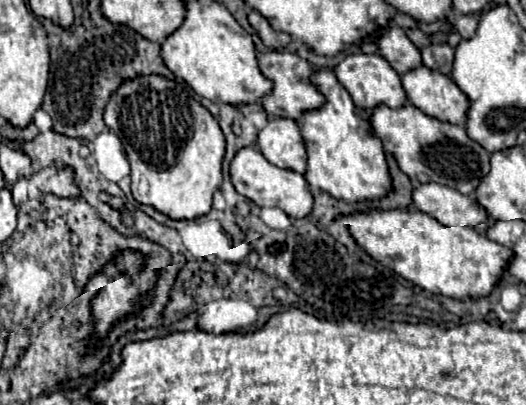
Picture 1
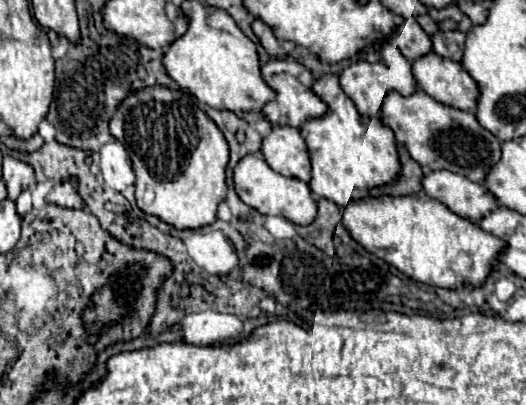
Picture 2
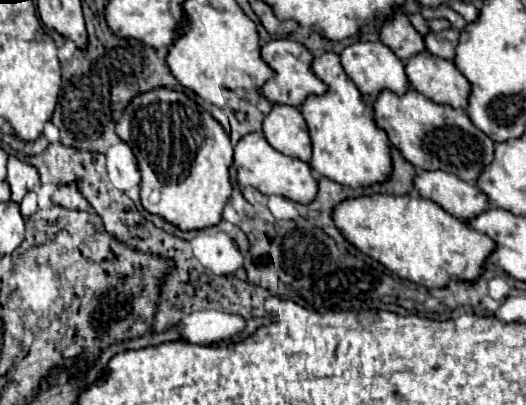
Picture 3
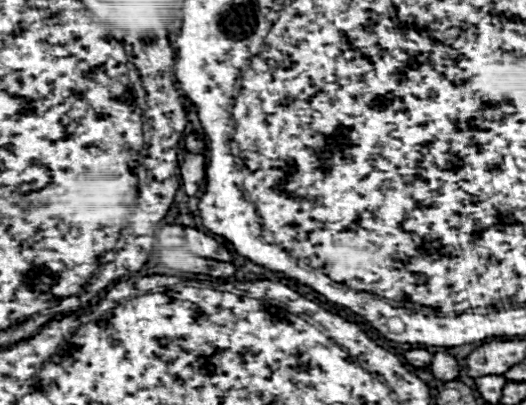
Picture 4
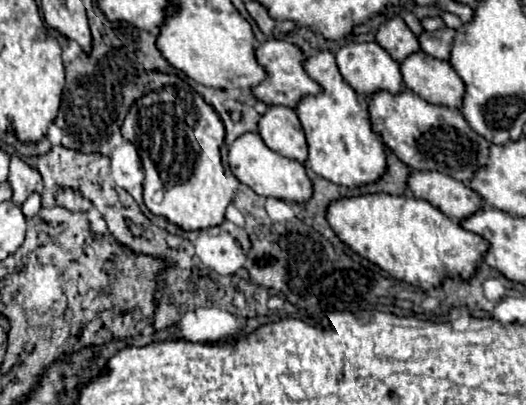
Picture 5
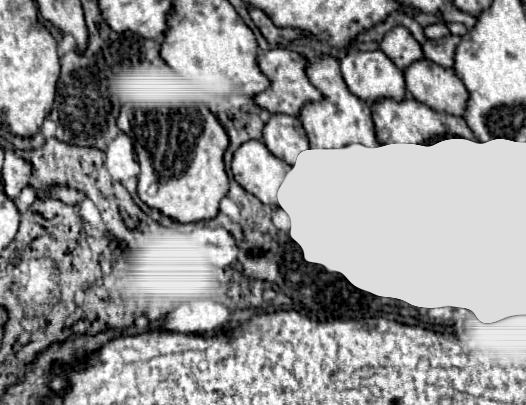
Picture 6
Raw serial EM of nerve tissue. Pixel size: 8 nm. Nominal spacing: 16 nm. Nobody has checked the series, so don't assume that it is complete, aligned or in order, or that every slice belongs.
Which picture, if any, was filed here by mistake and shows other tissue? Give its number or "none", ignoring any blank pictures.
4

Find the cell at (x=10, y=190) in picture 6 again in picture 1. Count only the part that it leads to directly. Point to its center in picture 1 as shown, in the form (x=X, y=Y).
(x=16, y=164)

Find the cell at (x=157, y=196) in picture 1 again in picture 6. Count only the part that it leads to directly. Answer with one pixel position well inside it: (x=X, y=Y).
(x=181, y=144)

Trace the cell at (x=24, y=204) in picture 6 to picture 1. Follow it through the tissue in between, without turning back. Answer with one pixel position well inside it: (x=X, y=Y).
(x=20, y=192)

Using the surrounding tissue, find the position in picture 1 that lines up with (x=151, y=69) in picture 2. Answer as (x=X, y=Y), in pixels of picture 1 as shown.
(x=147, y=61)

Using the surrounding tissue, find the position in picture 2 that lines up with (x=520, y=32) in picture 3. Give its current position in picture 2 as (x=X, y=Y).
(x=525, y=32)

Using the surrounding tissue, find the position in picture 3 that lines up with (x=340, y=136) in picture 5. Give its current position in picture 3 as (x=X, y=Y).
(x=343, y=135)

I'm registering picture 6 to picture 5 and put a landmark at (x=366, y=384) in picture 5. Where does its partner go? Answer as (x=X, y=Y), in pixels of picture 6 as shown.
(x=371, y=393)

